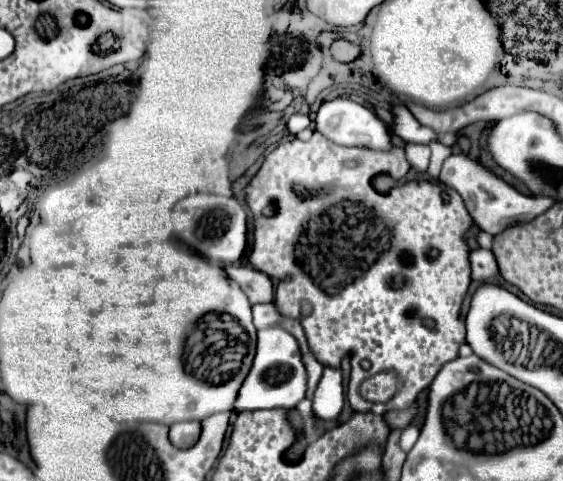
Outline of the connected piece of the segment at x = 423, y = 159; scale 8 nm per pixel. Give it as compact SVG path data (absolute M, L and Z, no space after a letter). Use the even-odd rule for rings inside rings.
M408 144L406 146L406 160L416 172L426 172L428 160L430 160L430 148L428 146L418 146L418 144Z

